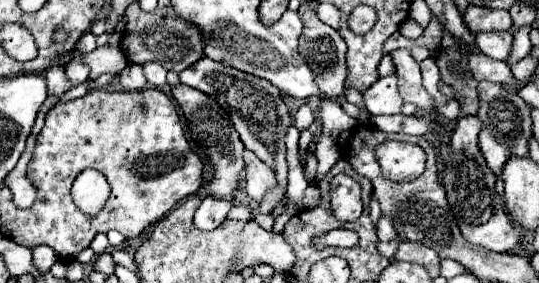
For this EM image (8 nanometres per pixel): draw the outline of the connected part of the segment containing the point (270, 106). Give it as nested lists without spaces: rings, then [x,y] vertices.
[[[208,57],[198,59],[194,65],[190,65],[188,69],[184,69],[180,73],[180,81],[186,83],[188,87],[194,87],[210,97],[214,97],[222,109],[226,109],[226,113],[230,113],[230,119],[236,127],[236,131],[240,133],[240,139],[246,147],[254,149],[254,153],[258,153],[258,157],[262,157],[262,161],[266,161],[266,165],[270,165],[276,173],[276,181],[278,185],[274,185],[262,199],[262,203],[258,205],[258,209],[250,215],[250,221],[254,221],[256,215],[264,213],[270,215],[274,211],[274,207],[282,201],[282,197],[286,195],[286,185],[288,185],[288,165],[286,165],[286,147],[284,147],[284,135],[286,129],[290,127],[292,119],[288,113],[288,107],[282,101],[282,93],[278,93],[278,89],[274,89],[274,85],[270,85],[264,79],[258,79],[250,73],[226,67],[226,65],[218,65],[216,61],[210,61]]]

